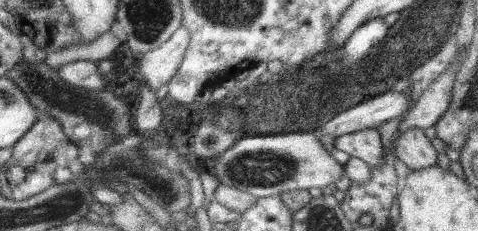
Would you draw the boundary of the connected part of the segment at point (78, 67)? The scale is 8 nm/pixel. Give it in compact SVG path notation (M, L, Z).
M71 61L57 68L57 72L67 83L78 89L105 90L108 82L107 78L99 73L97 63L91 61Z

